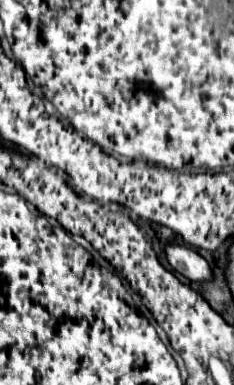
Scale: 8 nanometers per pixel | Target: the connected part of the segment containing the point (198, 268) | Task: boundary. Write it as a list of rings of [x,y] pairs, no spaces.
[[[168,245],[166,257],[170,265],[190,281],[214,281],[212,267],[204,257],[200,257],[192,247]]]

